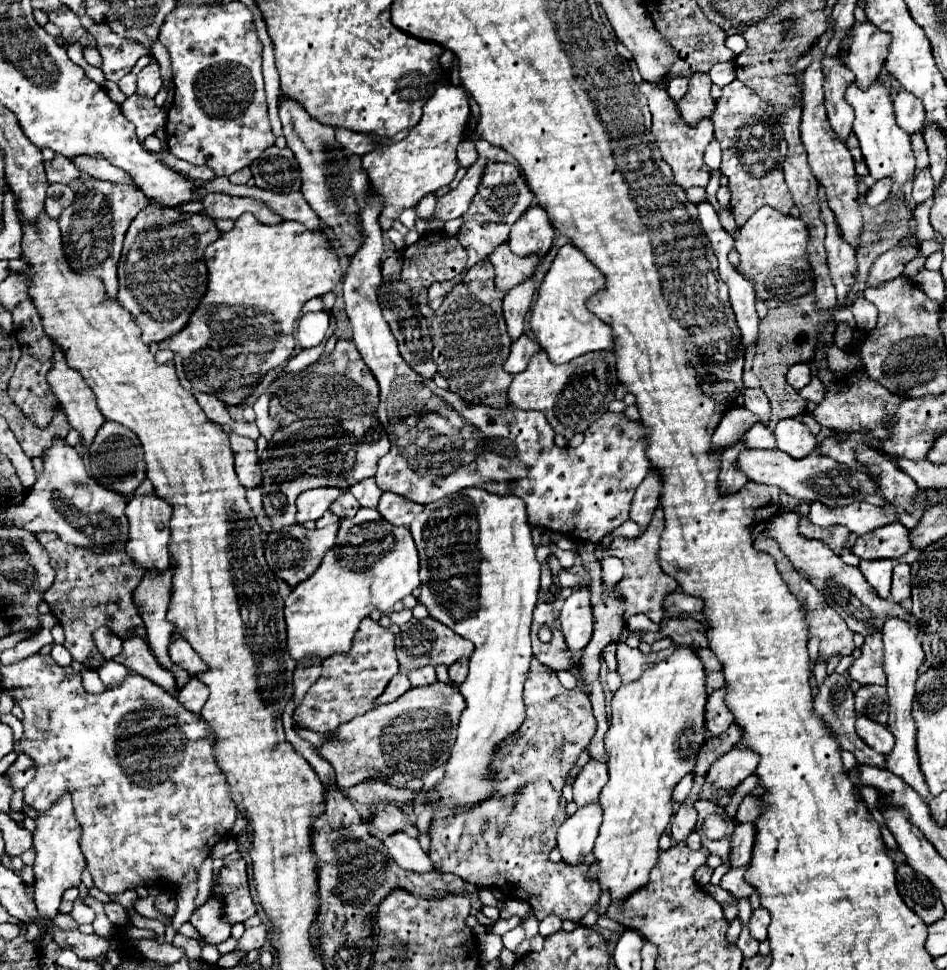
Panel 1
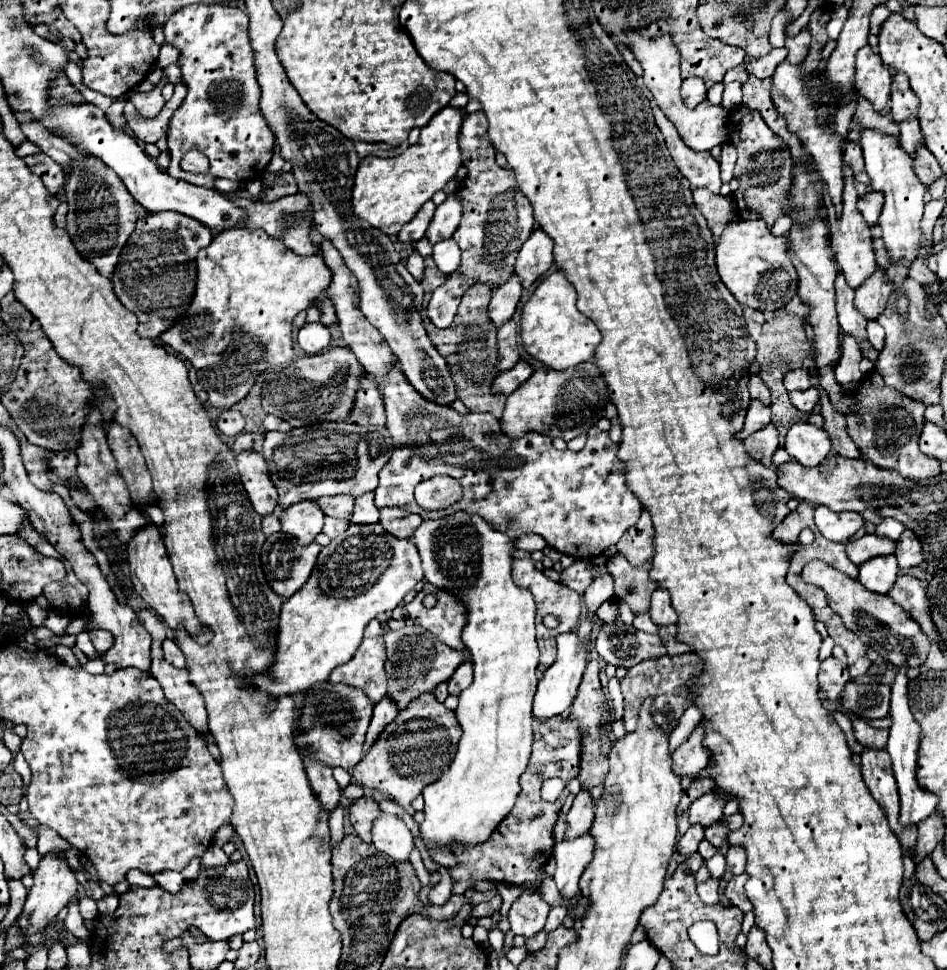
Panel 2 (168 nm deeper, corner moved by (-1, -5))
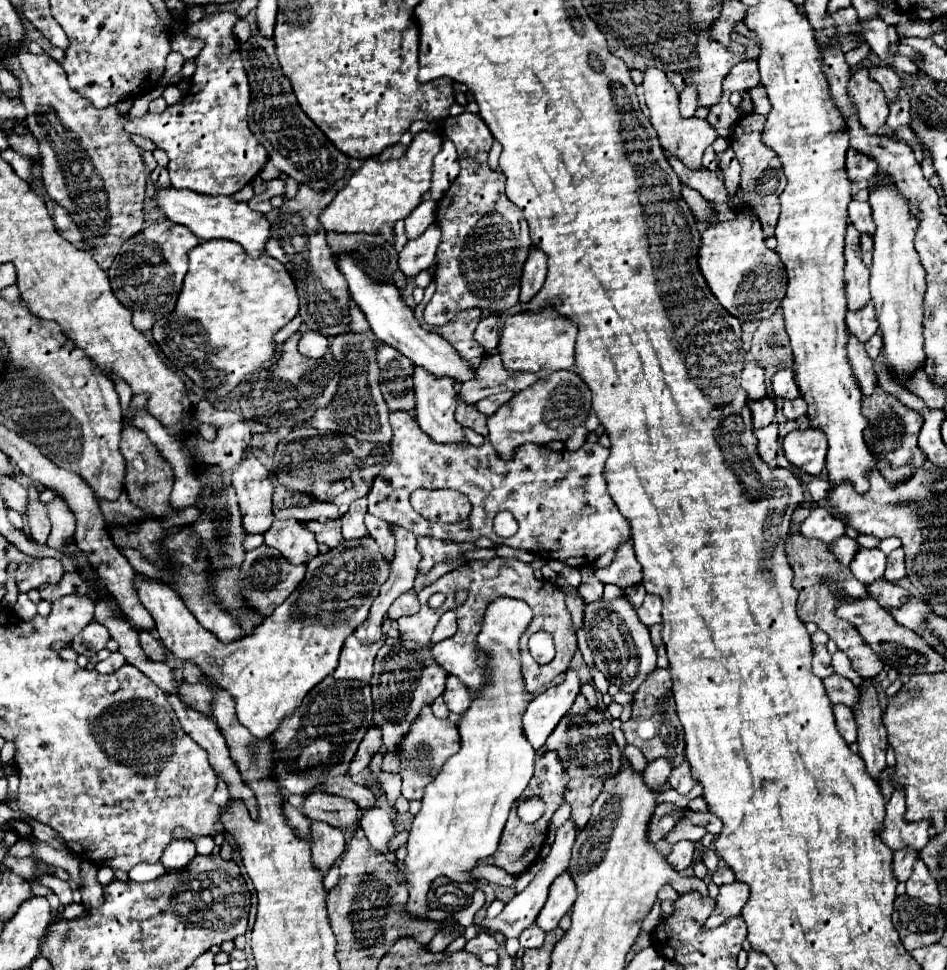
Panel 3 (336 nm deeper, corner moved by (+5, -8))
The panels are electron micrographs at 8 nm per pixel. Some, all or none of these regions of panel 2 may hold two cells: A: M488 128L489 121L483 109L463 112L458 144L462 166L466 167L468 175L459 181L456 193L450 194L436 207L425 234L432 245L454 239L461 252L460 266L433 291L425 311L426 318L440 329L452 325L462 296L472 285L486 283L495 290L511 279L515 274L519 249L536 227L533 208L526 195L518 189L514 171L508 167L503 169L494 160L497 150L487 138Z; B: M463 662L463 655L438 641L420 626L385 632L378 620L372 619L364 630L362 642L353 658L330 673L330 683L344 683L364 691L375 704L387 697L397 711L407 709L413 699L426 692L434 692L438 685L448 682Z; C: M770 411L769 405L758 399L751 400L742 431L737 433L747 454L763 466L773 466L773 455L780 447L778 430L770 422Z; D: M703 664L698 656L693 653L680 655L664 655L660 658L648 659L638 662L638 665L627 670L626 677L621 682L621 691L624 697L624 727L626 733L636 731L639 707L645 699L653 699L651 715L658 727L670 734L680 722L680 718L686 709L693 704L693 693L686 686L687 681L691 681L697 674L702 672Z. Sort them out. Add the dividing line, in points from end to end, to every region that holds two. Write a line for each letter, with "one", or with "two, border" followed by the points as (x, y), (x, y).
A: two, border (455, 193), (461, 204), (461, 216), (457, 226), (452, 231), (451, 238)
B: two, border (385, 632), (382, 638), (386, 649), (384, 661), (386, 696)
C: two, border (770, 422), (749, 434), (743, 440)
D: one

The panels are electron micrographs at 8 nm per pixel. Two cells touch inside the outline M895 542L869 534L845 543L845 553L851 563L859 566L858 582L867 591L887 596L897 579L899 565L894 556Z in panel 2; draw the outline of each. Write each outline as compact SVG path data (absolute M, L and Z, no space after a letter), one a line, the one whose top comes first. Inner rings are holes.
M866 534L860 539L850 539L845 543L846 556L856 566L861 566L868 559L877 558L879 555L893 554L894 551L895 542L876 534Z
M894 554L879 555L859 566L857 581L866 587L867 591L887 596L897 579L898 569L899 565Z

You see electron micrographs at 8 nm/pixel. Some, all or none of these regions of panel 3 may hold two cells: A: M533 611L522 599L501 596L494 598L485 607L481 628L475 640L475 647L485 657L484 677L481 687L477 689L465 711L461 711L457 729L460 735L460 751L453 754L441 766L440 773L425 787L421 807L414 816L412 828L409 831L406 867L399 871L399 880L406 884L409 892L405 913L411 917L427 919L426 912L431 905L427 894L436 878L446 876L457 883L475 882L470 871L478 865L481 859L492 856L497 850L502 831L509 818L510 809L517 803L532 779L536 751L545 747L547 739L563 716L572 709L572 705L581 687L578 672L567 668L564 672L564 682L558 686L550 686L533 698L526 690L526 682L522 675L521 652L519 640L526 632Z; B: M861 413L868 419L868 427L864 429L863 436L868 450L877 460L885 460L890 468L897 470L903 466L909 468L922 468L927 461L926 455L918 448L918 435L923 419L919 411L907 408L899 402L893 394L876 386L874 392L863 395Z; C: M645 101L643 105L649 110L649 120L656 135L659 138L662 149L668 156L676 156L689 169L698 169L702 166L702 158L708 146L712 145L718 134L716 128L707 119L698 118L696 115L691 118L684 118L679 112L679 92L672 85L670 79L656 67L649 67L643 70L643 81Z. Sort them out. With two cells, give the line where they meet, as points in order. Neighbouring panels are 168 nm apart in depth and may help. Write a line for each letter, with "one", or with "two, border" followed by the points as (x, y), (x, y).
A: two, border (533, 698), (523, 713), (522, 727), (525, 737), (536, 750)
B: one
C: one

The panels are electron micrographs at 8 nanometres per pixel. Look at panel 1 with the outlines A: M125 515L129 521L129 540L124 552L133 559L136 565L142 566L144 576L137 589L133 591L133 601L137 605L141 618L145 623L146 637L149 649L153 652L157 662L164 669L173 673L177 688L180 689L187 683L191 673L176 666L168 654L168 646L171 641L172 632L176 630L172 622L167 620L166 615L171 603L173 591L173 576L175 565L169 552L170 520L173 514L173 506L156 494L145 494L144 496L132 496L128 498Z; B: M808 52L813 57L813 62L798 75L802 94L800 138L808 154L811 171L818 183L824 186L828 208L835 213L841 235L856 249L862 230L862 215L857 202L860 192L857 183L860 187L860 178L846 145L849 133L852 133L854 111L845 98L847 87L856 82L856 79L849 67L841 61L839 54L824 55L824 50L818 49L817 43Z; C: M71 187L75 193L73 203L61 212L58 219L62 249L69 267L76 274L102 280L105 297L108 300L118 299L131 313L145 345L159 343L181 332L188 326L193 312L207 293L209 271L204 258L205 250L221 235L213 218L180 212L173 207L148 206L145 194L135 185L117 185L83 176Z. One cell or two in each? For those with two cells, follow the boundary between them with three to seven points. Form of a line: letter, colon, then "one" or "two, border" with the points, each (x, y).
A: two, border (171, 563), (162, 570), (153, 567), (144, 569)
B: two, border (823, 54), (821, 68), (825, 113), (833, 132), (845, 143)
C: two, border (148, 206), (141, 209), (132, 218), (124, 234), (117, 262), (117, 298)

